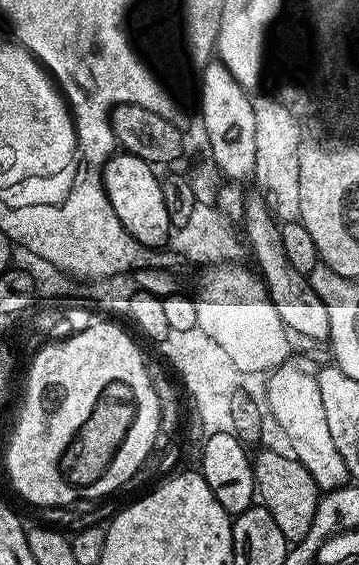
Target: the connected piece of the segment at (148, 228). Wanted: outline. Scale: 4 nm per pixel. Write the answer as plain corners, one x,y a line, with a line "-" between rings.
116,152
104,162
102,166
102,181
104,192
109,198
109,204
114,208
122,228
126,228
129,236
140,243
144,248
157,248
168,238
168,233
173,229
170,219
166,216
166,207
162,198
161,179
157,176
154,166
147,163
146,160
139,159
138,156
127,154
125,152

